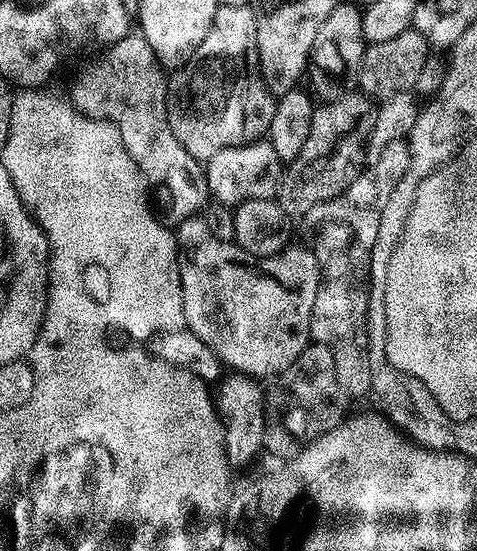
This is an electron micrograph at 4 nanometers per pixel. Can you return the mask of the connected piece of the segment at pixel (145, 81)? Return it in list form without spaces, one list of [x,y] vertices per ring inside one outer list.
[[[128,33],[123,39],[117,42],[112,42],[106,49],[108,50],[105,53],[78,69],[69,85],[69,94],[67,94],[67,99],[70,105],[73,106],[77,112],[87,115],[88,118],[99,119],[100,121],[110,121],[114,126],[116,126],[117,130],[119,131],[120,138],[123,139],[123,147],[126,148],[127,155],[130,155],[131,159],[135,160],[135,165],[139,167],[142,177],[146,179],[148,178],[150,186],[152,188],[153,186],[156,187],[155,191],[153,190],[153,195],[156,202],[158,199],[160,205],[165,207],[165,217],[163,216],[164,222],[168,226],[176,227],[184,222],[187,218],[194,217],[199,212],[202,212],[205,206],[208,204],[209,185],[206,183],[204,166],[192,155],[190,155],[187,149],[183,147],[179,139],[175,137],[174,132],[171,131],[169,120],[166,119],[166,87],[168,85],[167,75],[158,61],[155,51],[152,50],[151,45],[147,43],[145,37],[140,33]]]

